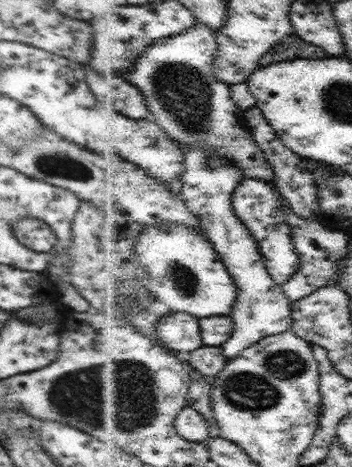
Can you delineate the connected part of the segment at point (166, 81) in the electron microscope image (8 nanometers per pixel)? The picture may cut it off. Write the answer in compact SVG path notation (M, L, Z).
M198 23L183 34L159 39L151 44L145 53L135 58L134 68L127 77L145 93L153 118L180 144L206 146L212 154L232 158L246 173L245 178L255 177L276 184L276 168L247 126L247 111L241 110L233 100L236 95L233 85L218 79L216 75L215 61L219 51L218 33L209 25Z

